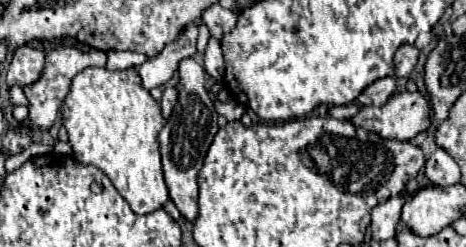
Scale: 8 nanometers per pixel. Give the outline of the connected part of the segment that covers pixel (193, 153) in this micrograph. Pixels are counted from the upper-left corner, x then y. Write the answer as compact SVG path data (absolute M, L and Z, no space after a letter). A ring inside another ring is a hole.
M183 58L183 62L179 62L179 74L181 74L183 88L179 92L179 102L173 108L173 114L169 116L167 124L163 126L163 130L159 134L159 148L161 148L163 174L165 174L165 184L169 188L169 196L175 202L181 216L187 218L189 222L195 222L195 218L199 216L197 174L203 166L203 158L205 158L219 126L217 126L217 112L209 98L209 90L203 84L205 70L193 58Z

